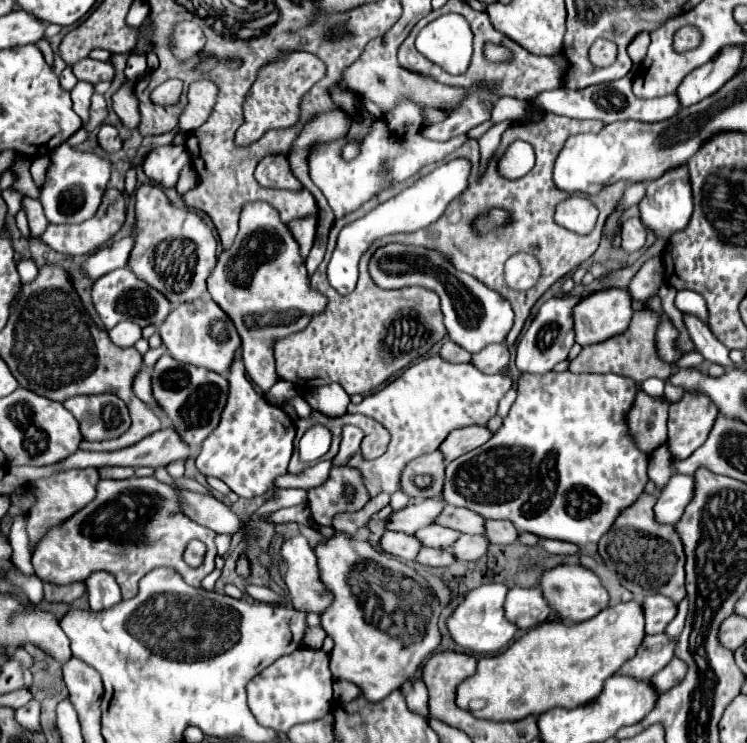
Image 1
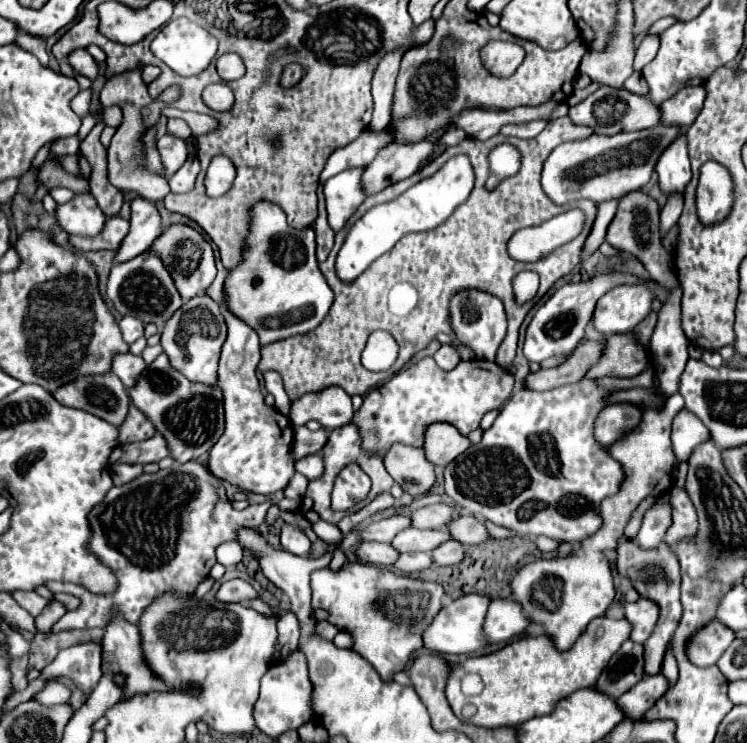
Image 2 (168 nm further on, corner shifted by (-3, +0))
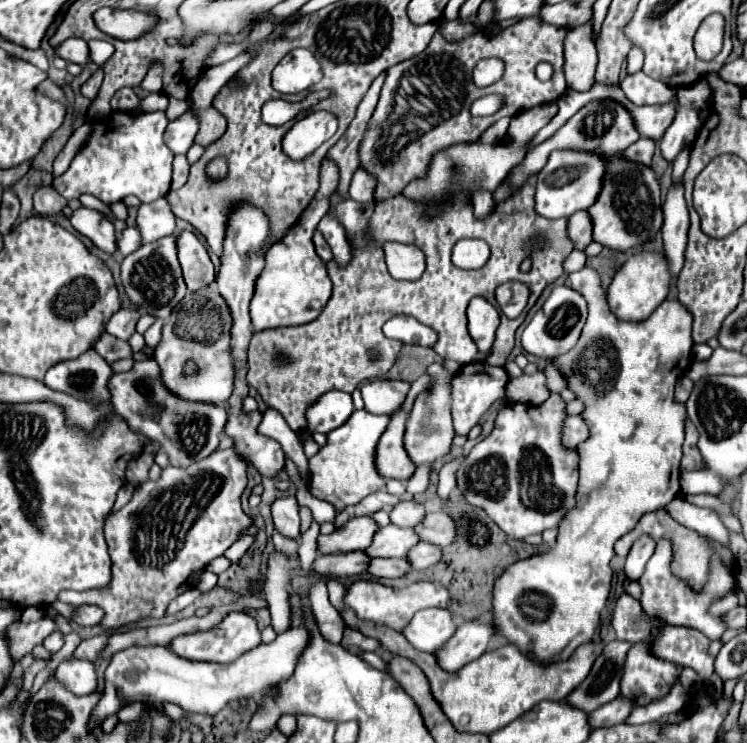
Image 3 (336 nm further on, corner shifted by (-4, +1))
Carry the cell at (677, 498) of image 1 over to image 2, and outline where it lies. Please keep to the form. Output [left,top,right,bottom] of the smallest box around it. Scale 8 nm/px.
[635,493,673,549]

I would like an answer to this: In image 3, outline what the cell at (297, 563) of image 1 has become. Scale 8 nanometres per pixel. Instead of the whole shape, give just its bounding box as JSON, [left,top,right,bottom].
[272,496,300,540]

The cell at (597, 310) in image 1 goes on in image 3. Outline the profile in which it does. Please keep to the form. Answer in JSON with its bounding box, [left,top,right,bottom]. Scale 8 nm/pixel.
[608,252,672,320]

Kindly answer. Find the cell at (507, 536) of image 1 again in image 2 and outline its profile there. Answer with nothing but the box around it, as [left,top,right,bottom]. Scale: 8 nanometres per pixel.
[449,515,491,547]

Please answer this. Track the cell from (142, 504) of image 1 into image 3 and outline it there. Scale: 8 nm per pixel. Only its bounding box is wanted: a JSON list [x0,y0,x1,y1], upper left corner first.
[58,448,252,628]

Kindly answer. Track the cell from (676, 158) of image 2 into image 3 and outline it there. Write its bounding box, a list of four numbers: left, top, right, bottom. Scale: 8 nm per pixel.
[660,78,712,162]

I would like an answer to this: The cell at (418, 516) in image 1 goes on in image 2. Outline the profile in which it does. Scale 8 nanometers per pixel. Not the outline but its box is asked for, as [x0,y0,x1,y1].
[361,515,411,543]

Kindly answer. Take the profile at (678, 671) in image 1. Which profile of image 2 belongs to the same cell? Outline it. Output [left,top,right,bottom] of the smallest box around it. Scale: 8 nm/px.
[619,673,669,719]

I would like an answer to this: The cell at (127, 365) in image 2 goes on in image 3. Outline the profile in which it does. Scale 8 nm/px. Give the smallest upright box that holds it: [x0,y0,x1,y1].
[92,332,132,362]

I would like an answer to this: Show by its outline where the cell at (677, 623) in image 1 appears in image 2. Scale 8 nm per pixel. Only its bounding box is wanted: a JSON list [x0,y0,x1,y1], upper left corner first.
[661,643,677,681]

